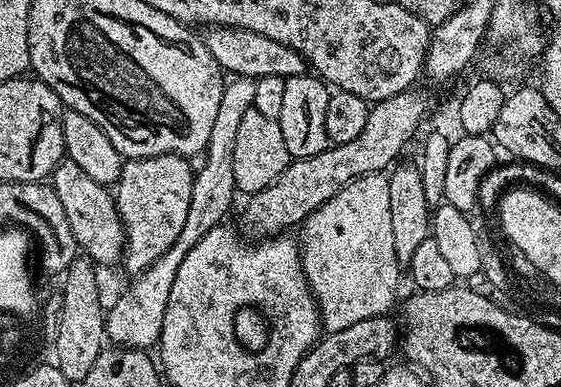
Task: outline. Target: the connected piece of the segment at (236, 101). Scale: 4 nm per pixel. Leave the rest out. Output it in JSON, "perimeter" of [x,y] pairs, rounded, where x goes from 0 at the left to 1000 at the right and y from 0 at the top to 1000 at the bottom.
{"perimeter":[[[414,196],[396,233],[396,264],[389,271],[389,297],[381,302],[381,328],[374,333],[374,367],[360,395],[360,411],[348,437],[339,491],[339,543],[332,543],[332,576],[317,625],[269,682],[258,703],[248,705],[242,724],[189,806],[185,855],[201,891],[216,899],[264,904],[283,881],[289,853],[289,822],[296,811],[296,780],[303,780],[303,739],[310,739],[310,708],[324,687],[324,667],[346,646],[346,625],[360,625],[374,594],[394,587],[414,537],[414,514],[424,506],[417,470],[417,354],[424,346],[424,323],[431,295],[449,279],[453,264],[455,207],[444,196]]]}

